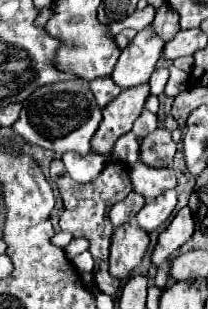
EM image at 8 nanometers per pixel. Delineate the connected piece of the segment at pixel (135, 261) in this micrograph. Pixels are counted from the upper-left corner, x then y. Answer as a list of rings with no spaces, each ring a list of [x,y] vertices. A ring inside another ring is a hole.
[[[135,223],[115,229],[111,241],[111,267],[109,273],[117,279],[125,279],[143,259],[149,247],[149,235],[141,233]]]

